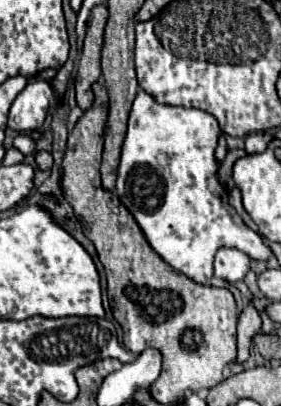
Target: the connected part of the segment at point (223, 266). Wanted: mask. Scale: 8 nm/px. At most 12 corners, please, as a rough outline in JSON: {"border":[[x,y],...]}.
{"border":[[219,249],[215,277],[235,283],[251,259],[239,249]]}

